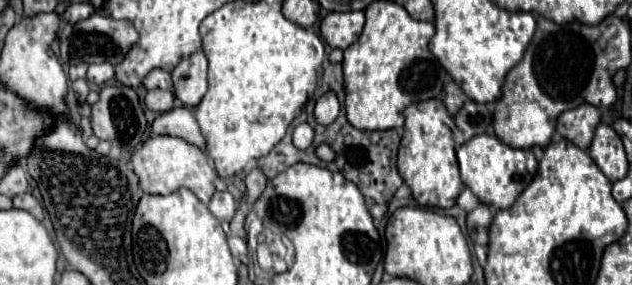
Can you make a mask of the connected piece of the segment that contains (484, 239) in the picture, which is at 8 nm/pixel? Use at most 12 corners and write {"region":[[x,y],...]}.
{"region":[[480,202],[466,216],[472,242],[488,244],[490,208]]}

